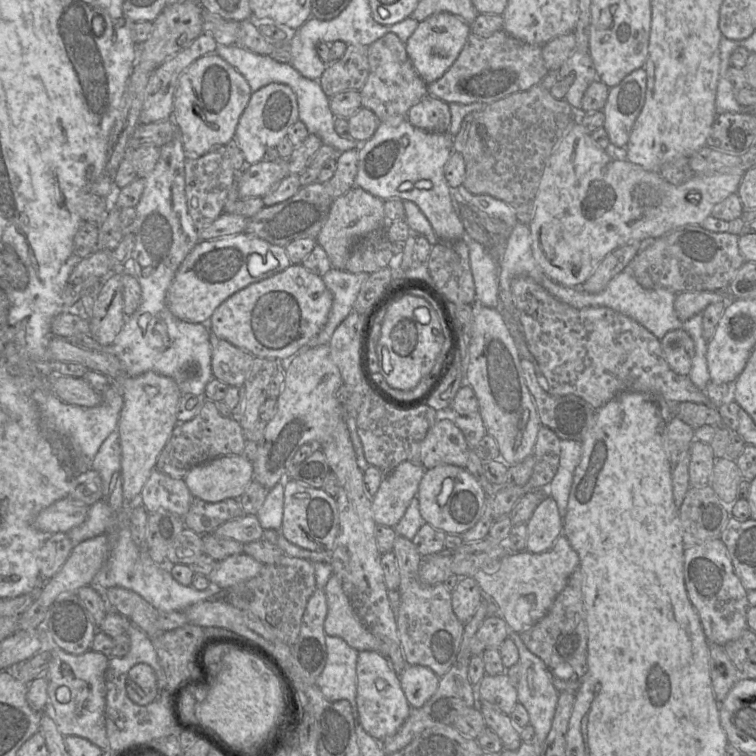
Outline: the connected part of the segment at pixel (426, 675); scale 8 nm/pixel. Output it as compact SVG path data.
M407 665L398 677L411 708L422 707L436 692L440 679L431 669L421 665Z

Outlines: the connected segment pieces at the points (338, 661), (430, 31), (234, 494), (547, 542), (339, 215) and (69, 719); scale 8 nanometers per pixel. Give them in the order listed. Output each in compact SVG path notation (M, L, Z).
M326 635L325 644L326 663L315 684L328 701L347 700L351 704L356 718L356 663L358 651L336 636Z
M441 12L420 22L405 43L406 52L419 76L430 84L441 78L459 56L471 33L470 25L460 17Z
M243 455L220 456L193 467L183 479L194 498L208 503L238 499L253 481L253 464Z
M544 496L526 525L526 550L531 553L549 550L563 534L563 518L555 500L550 496Z
M353 187L348 192L334 199L328 217L316 237L328 255L332 268L345 270L354 243L385 227L384 201L367 191Z
M42 629L39 636L42 643L41 651L51 654L46 674L48 702L43 713L47 713L54 720L63 736L79 736L102 749L110 749L105 723L105 673L110 658L91 650L81 655L66 653L51 639L47 639Z

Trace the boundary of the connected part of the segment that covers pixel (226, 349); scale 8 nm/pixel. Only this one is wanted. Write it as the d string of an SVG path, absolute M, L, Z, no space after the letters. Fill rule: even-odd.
M210 332L212 349L211 368L212 375L228 386L242 386L252 367L254 356L219 338Z

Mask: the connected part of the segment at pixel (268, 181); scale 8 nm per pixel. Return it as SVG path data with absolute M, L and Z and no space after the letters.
M287 159L259 161L238 172L236 185L240 198L263 197L290 174Z

